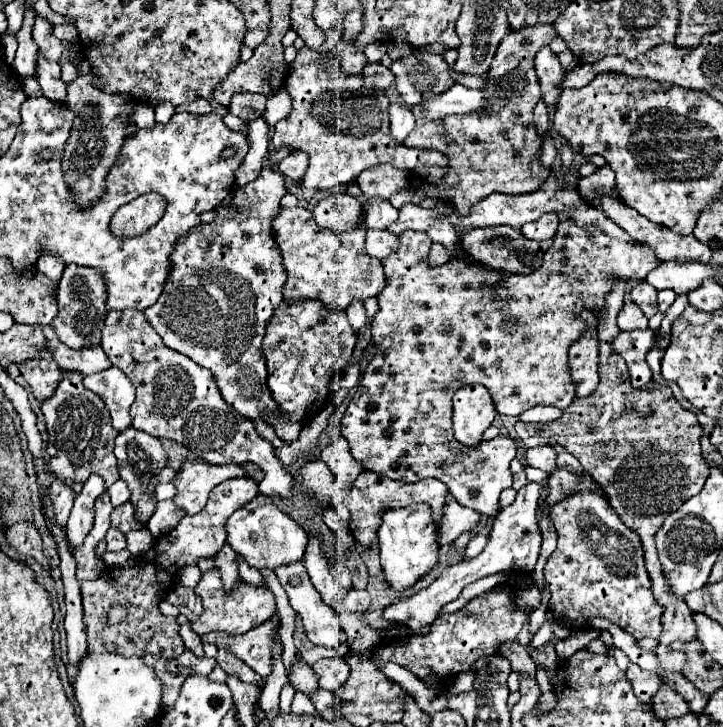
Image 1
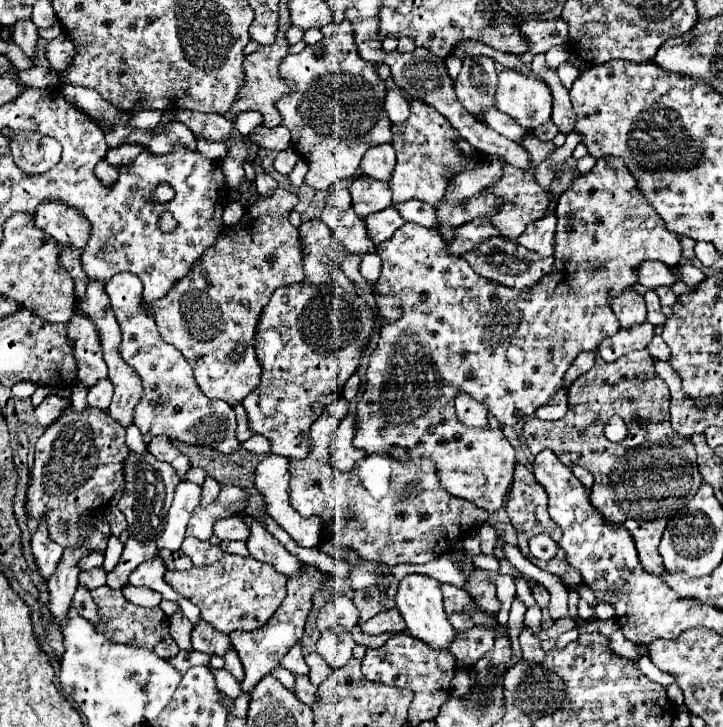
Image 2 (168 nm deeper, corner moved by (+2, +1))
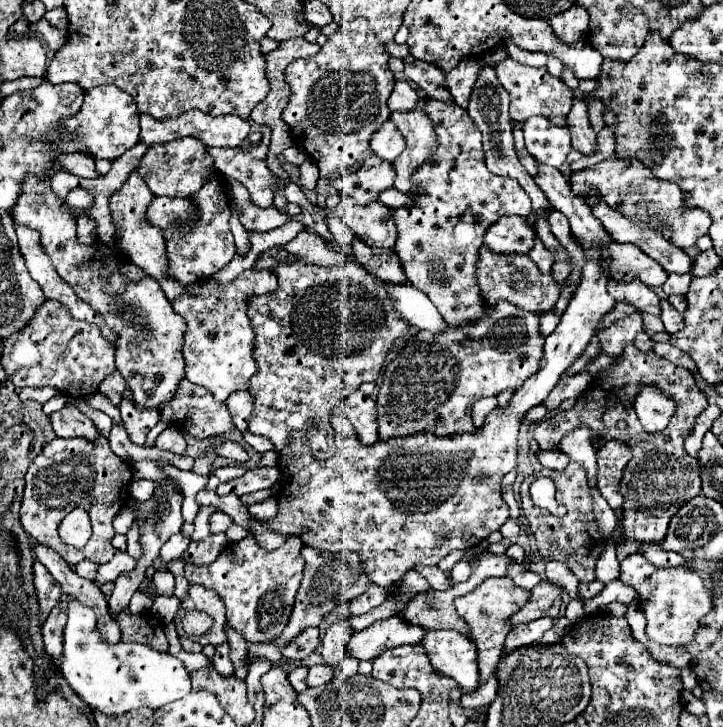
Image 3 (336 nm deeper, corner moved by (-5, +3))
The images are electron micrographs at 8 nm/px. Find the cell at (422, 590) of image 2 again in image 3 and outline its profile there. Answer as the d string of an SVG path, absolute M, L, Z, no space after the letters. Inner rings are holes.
M426 630L422 646L436 672L450 676L464 692L478 688L476 646L458 630Z

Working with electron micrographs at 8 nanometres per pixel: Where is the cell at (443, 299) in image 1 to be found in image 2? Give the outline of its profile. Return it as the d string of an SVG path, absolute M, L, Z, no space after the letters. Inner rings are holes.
M605 156L599 158L597 164L587 172L577 176L567 190L561 192L559 196L559 210L557 214L557 234L555 234L555 268L567 270L567 272L553 272L549 276L545 276L535 288L533 292L523 292L523 290L513 290L507 286L499 286L493 282L487 282L485 278L477 276L471 266L467 262L463 262L459 256L453 256L445 250L445 242L439 236L437 230L433 228L423 228L417 224L405 224L401 226L393 238L389 238L389 242L381 242L381 246L377 246L377 254L381 258L381 276L379 276L379 292L381 294L391 294L397 296L403 302L403 318L397 322L383 322L381 324L381 338L379 344L375 348L375 352L371 354L369 360L369 368L367 368L367 390L361 398L361 402L357 404L357 432L353 438L353 444L361 450L365 450L367 454L389 454L395 460L407 462L413 458L421 458L421 456L429 456L435 464L437 464L437 476L441 480L441 486L459 498L465 498L469 502L473 502L475 506L487 510L489 514L497 512L505 500L507 488L513 480L513 468L515 468L515 450L513 446L507 442L507 438L503 436L501 428L490 428L489 426L478 428L468 427L465 424L459 424L459 418L455 416L453 410L453 398L459 392L467 392L473 398L477 398L477 402L485 404L501 424L517 424L519 420L527 420L529 416L535 414L535 410L543 404L547 404L547 400L563 388L563 376L569 370L571 362L575 360L575 356L579 352L585 350L597 350L597 346L613 336L621 326L617 324L617 316L613 314L609 300L607 300L607 292L615 292L621 294L625 288L629 288L631 284L637 282L637 264L645 262L645 260L659 260L667 266L677 266L679 258L681 258L681 238L679 234L673 234L671 230L667 230L665 222L661 222L661 218L657 216L657 212L649 206L649 202L645 202L645 198L641 198L639 190L637 190L637 180L633 178L633 174L629 174L629 168L625 166L625 162L621 162L621 158L615 156Z

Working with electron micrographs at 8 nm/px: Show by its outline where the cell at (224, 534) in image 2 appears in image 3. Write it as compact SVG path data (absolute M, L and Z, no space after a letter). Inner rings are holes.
M214 512L210 516L210 530L212 530L212 534L226 532L230 526L232 526L232 518L228 514L224 514L224 512Z

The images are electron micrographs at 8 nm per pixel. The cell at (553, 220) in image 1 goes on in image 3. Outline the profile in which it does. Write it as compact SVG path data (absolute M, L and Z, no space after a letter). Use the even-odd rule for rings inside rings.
M536 236L536 242L534 242L534 246L532 246L532 250L528 252L528 256L534 260L534 264L546 274L546 272L550 272L550 268L552 268L552 264L554 264L554 252L552 250L548 250L548 248L544 248L544 244L540 242L540 238Z

